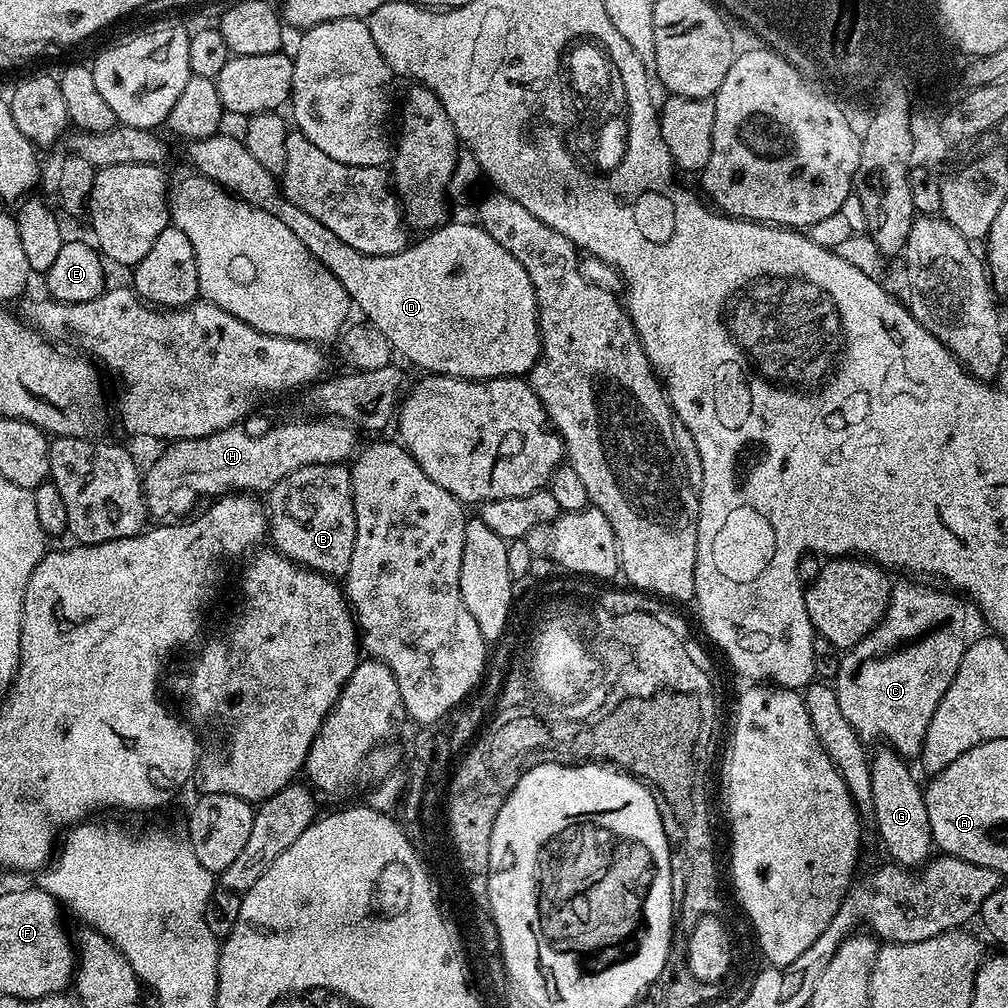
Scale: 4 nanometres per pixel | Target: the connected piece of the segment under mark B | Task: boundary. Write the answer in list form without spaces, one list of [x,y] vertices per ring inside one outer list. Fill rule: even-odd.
[[[311,464],[294,470],[294,474],[286,474],[286,478],[266,494],[266,532],[276,543],[273,544],[275,551],[287,560],[329,578],[343,577],[350,566],[350,554],[354,554],[356,537],[351,471],[344,464]]]

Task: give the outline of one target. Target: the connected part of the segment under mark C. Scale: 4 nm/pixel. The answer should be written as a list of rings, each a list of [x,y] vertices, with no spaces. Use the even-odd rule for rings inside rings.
[[[904,578],[901,584],[893,583],[888,609],[879,624],[872,629],[871,634],[862,637],[841,655],[834,687],[842,715],[846,717],[846,722],[850,722],[850,726],[854,726],[861,740],[880,740],[876,742],[883,742],[901,756],[916,758],[924,747],[930,718],[934,718],[934,710],[938,710],[942,694],[950,690],[950,682],[954,682],[954,674],[958,674],[958,666],[964,657],[970,635],[965,601],[955,591],[943,587],[931,588],[928,582],[911,584],[908,580],[911,579]]]

